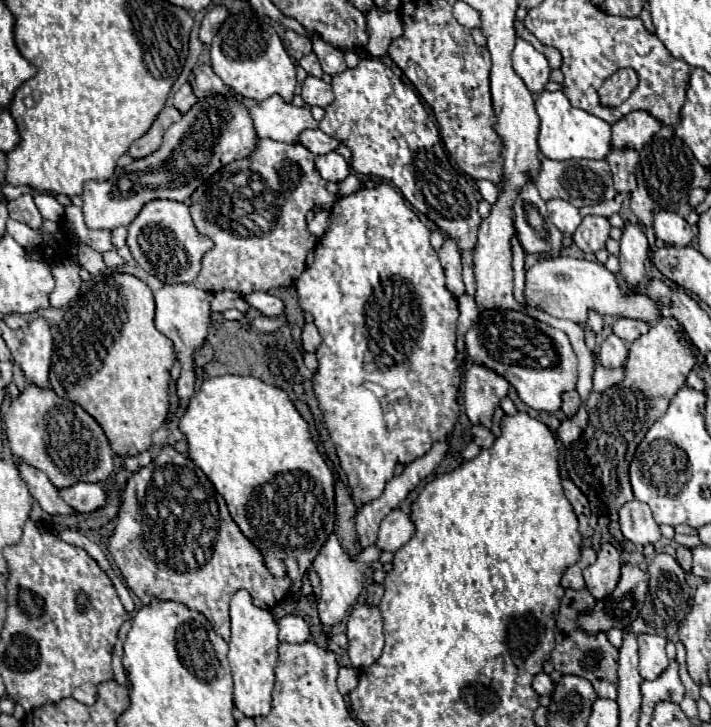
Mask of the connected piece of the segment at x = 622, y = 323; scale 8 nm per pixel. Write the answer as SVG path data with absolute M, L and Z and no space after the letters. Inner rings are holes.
M619 318L613 326L613 334L617 334L623 342L631 344L633 340L637 340L641 334L649 332L653 324L643 322L643 320L633 320L633 318Z

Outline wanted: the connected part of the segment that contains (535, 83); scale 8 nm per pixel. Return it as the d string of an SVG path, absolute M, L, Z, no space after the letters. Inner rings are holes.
M517 38L515 50L513 50L513 68L523 78L527 88L535 94L543 90L551 72L547 58L523 38Z

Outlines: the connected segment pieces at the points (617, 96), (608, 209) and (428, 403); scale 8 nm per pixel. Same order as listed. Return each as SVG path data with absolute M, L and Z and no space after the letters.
M631 68L617 70L601 86L601 102L603 104L621 104L637 88L637 82L639 82L639 78L637 78L635 70L631 70Z
M611 200L611 202L601 202L601 204L595 204L595 206L585 206L581 208L581 216L591 216L591 214L597 214L597 216L611 216L615 212L619 212L621 208L621 202L619 200Z
M385 182L377 184L371 190L361 188L353 194L349 194L349 196L339 198L333 204L333 208L331 208L331 228L317 242L313 266L307 268L299 276L295 286L297 286L297 292L299 292L301 308L313 316L313 322L319 328L319 334L323 338L323 342L317 350L319 368L317 368L317 374L313 376L315 398L319 400L319 408L321 408L325 424L329 428L329 436L331 436L331 440L337 448L341 468L345 470L345 474L349 478L349 488L351 488L353 500L355 500L357 506L363 506L365 502L381 496L381 492L385 488L385 482L389 482L393 478L393 466L409 464L415 458L423 456L433 446L433 442L443 440L455 428L455 422L457 422L457 416L459 416L457 392L459 392L459 386L461 386L461 376L459 376L457 364L455 364L455 356L457 356L455 330L457 330L457 318L459 318L457 300L445 288L445 276L441 272L437 252L433 250L433 246L429 242L429 228L407 206L403 196L391 184L385 184Z

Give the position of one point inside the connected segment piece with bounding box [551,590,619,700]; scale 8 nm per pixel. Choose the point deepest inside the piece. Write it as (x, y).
(575, 652)

